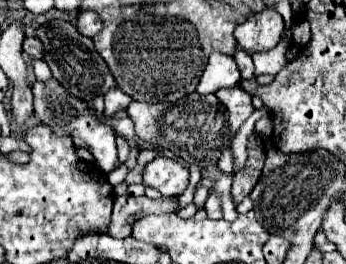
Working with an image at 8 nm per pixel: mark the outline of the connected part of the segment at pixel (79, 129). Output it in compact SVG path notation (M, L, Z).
M49 79L49 81L33 81L31 83L31 91L33 91L33 97L35 97L35 117L41 125L47 125L55 135L61 135L67 133L75 147L83 147L87 149L97 165L105 171L105 173L111 173L115 167L117 167L117 147L115 147L115 131L101 123L95 113L89 109L89 105L85 101L81 101L79 97L71 95L57 79Z

